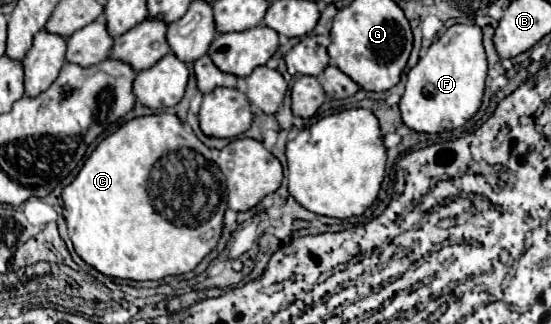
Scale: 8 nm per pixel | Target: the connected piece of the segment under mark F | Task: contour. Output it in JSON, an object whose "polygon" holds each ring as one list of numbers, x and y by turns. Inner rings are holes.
{"polygon":[[474,24,450,26,408,72,406,92,400,98,402,122,416,132,444,132,460,128,470,120,484,96,486,54,482,30]]}

